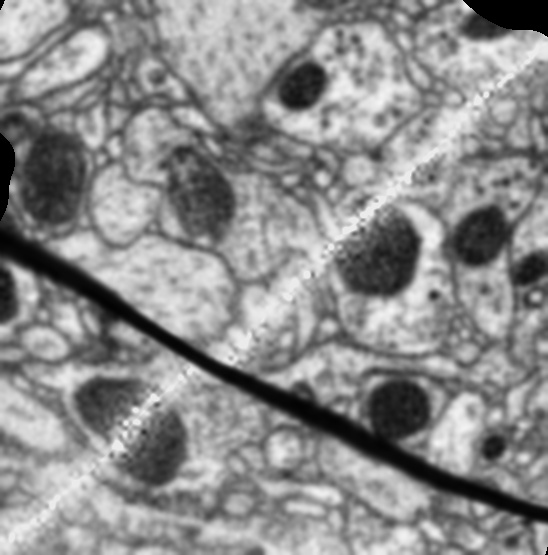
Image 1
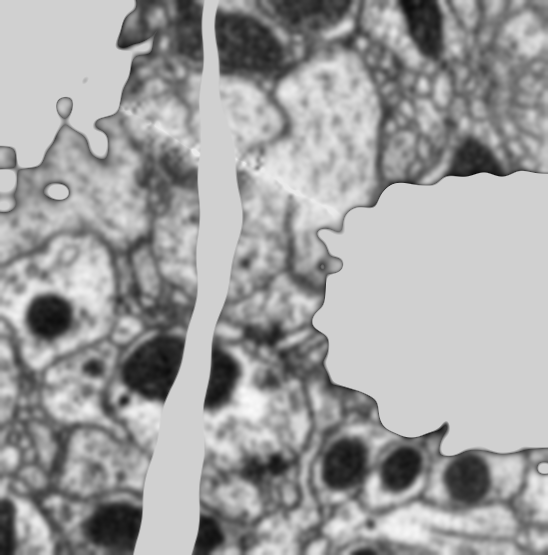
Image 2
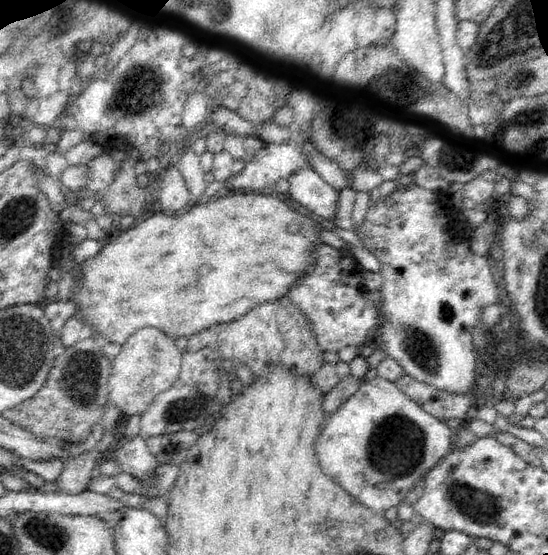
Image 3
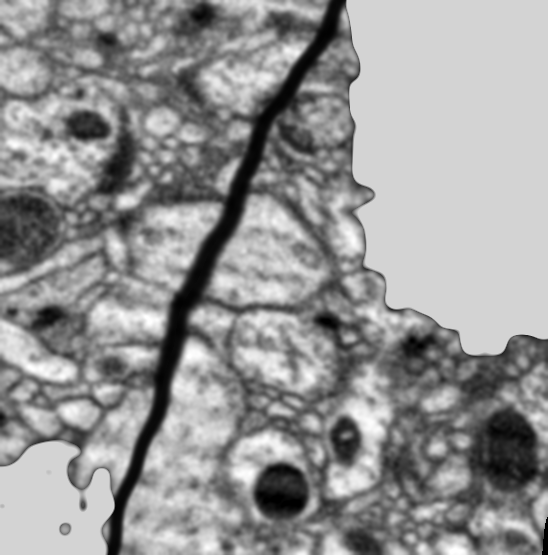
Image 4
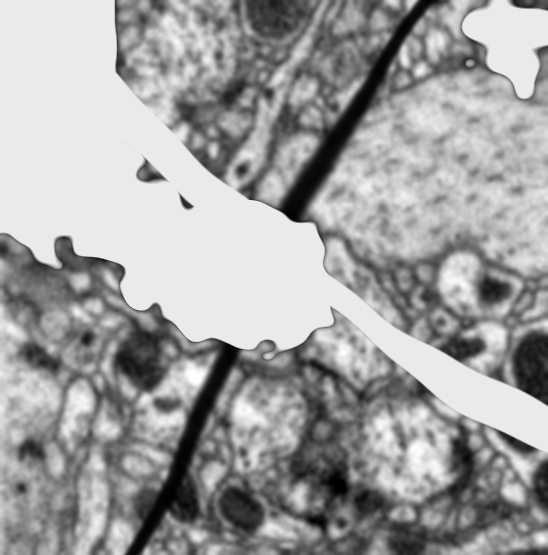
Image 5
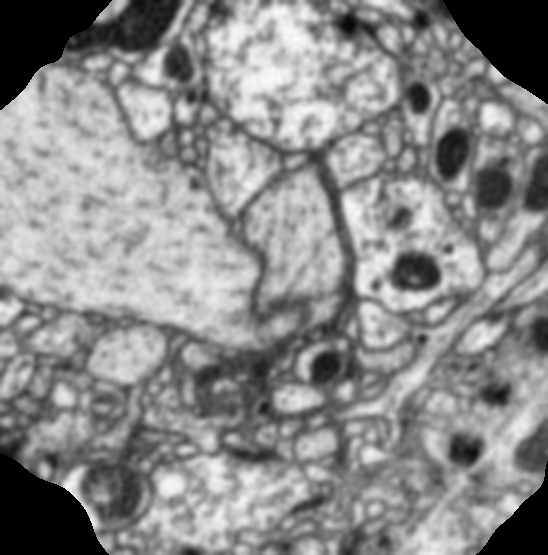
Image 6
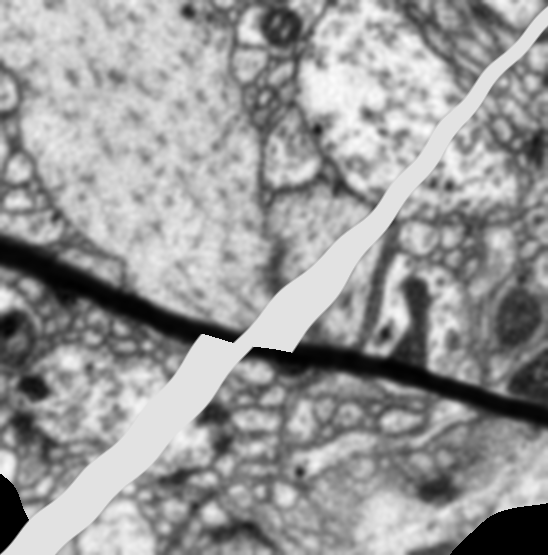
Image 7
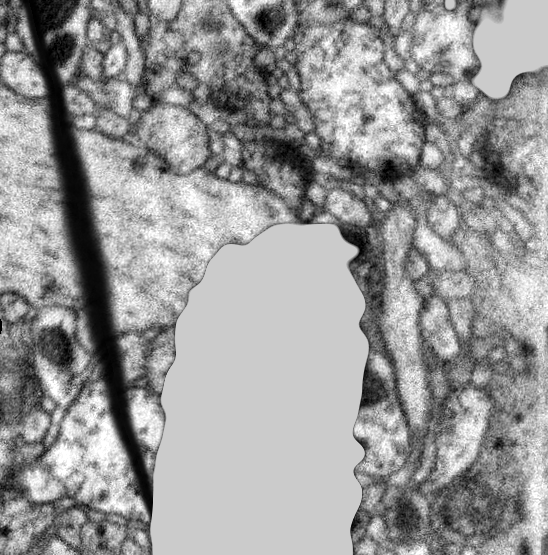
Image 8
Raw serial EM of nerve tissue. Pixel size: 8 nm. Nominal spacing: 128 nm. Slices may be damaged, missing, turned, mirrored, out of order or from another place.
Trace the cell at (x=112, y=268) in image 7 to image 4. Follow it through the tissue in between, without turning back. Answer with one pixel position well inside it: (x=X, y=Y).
(x=139, y=311)

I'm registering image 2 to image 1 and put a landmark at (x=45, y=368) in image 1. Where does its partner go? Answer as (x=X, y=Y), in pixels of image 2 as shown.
(x=463, y=81)

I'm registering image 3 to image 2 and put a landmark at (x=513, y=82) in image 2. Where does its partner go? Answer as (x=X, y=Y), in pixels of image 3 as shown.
(x=15, y=108)

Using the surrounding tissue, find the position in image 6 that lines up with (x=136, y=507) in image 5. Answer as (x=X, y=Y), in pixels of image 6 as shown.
(x=517, y=216)

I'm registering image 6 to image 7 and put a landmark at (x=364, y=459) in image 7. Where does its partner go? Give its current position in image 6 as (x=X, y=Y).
(x=431, y=396)

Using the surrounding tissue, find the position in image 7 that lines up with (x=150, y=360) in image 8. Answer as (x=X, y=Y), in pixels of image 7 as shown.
(x=300, y=164)

